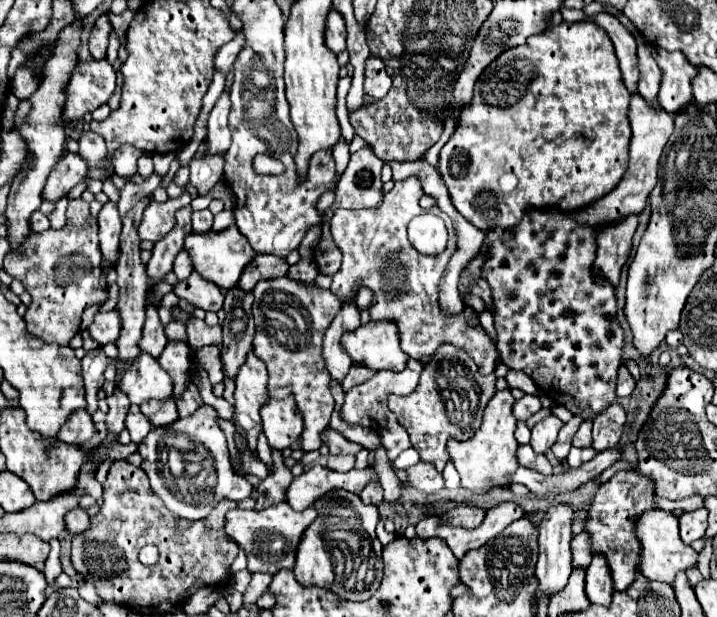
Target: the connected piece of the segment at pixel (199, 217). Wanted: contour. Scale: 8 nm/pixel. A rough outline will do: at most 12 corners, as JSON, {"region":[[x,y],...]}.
{"region":[[210,211],[192,215],[192,231],[210,231],[214,215]]}

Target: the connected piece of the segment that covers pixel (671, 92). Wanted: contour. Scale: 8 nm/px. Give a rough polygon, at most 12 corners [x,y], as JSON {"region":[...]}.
{"region":[[653,49],[662,73],[658,101],[676,113],[692,101],[696,75],[680,51]]}

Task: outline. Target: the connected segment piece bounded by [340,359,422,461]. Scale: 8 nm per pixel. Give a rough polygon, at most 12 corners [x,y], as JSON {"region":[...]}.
{"region":[[422,363],[380,371],[346,391],[342,421],[372,427],[394,461],[411,447],[386,405],[388,393],[408,395]]}

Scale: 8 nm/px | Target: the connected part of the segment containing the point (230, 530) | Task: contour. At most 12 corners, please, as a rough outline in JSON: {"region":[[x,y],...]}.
{"region":[[232,509],[226,533],[250,573],[292,569],[316,509]]}

